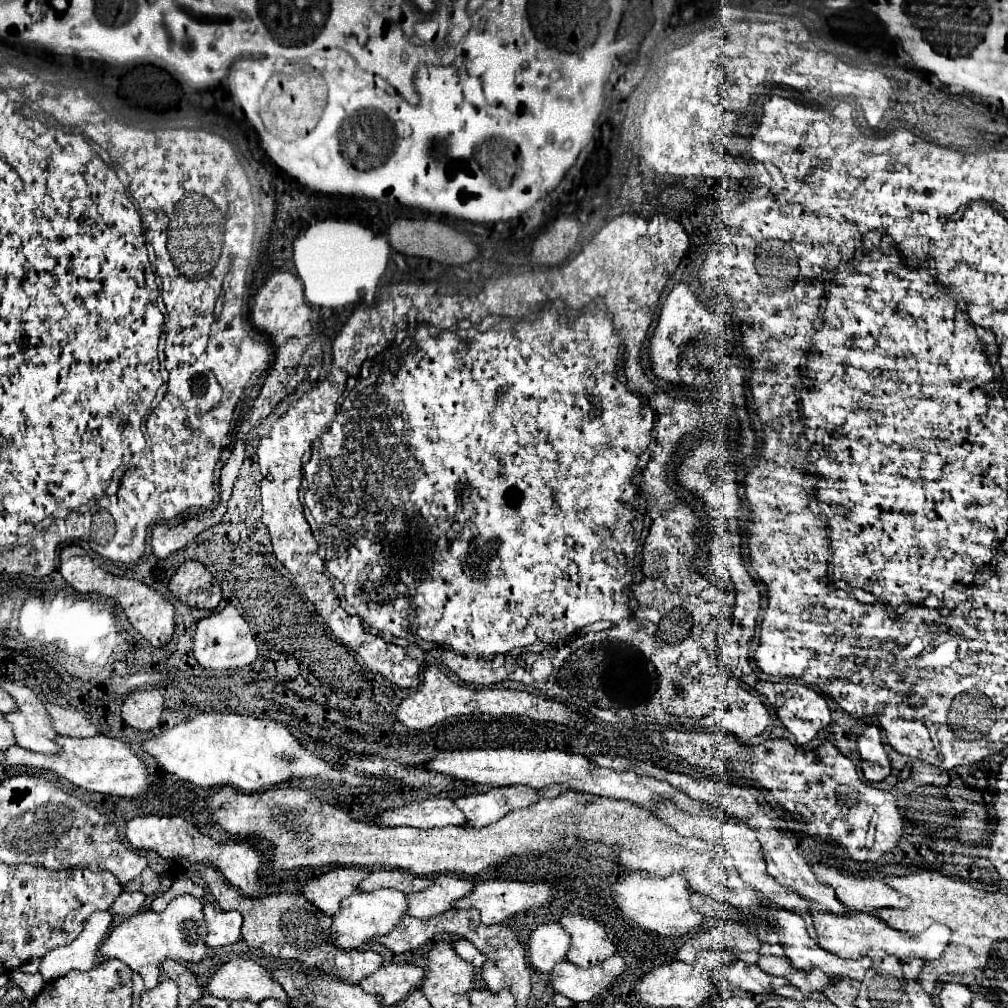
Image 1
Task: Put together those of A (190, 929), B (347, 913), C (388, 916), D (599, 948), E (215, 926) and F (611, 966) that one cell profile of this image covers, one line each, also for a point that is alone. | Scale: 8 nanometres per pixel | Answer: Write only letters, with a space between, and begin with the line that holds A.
A
B C
D
E
F

